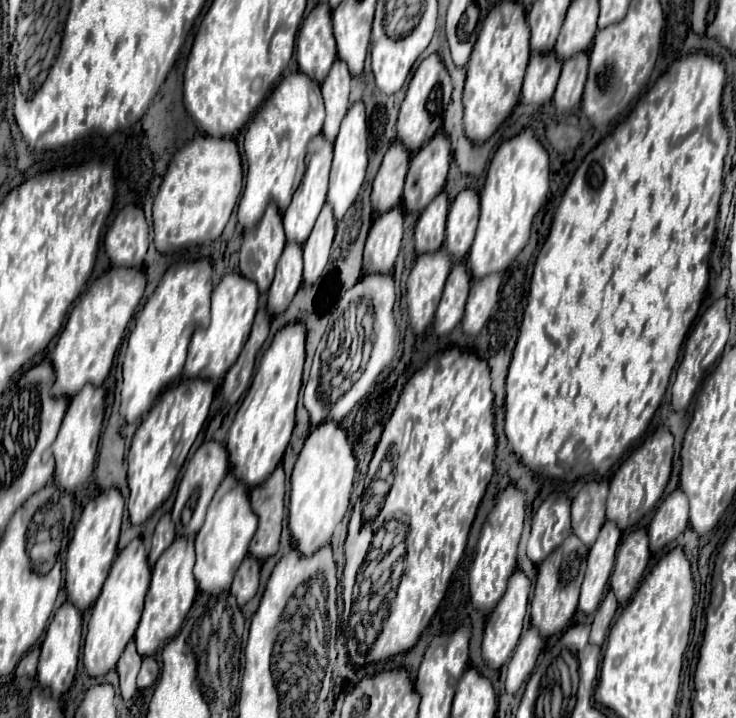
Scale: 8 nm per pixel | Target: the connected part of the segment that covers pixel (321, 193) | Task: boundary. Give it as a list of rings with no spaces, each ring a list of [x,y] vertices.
[[[317,135],[311,145],[309,145],[309,155],[307,155],[307,171],[305,177],[299,185],[299,189],[293,195],[293,201],[289,209],[283,215],[283,225],[287,239],[291,243],[303,245],[307,241],[307,235],[311,235],[311,227],[315,225],[315,219],[319,217],[319,211],[325,205],[327,199],[327,183],[329,183],[329,171],[331,171],[331,161],[333,161],[333,143],[323,139],[323,135]]]

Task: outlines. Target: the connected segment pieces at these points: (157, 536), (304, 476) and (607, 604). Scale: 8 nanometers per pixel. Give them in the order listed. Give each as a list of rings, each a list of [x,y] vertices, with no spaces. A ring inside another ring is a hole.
[[[169,513],[161,517],[161,521],[157,523],[155,527],[155,533],[153,533],[153,547],[151,547],[151,553],[149,553],[149,565],[155,565],[155,561],[159,559],[159,555],[175,541],[175,529],[173,529],[173,523],[171,523],[171,517]]]
[[[325,421],[311,431],[291,475],[291,505],[289,505],[289,529],[301,555],[313,555],[317,549],[331,543],[333,531],[343,519],[357,461],[347,441],[347,433],[335,421]]]
[[[613,591],[607,593],[607,597],[603,599],[603,603],[599,605],[595,617],[593,617],[593,625],[591,625],[591,645],[601,647],[609,635],[611,629],[611,621],[615,617],[617,611],[617,599],[613,595]]]

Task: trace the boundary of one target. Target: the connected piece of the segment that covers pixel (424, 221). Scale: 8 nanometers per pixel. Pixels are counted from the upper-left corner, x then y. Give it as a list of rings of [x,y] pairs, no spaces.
[[[439,193],[429,207],[419,215],[415,225],[415,251],[417,255],[439,251],[445,239],[445,223],[449,213],[449,199],[445,193]]]

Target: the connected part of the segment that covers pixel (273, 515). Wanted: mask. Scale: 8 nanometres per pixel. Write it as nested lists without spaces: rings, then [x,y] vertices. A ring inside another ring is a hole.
[[[279,465],[263,485],[251,491],[251,509],[259,517],[259,527],[249,547],[249,555],[253,559],[265,561],[267,557],[277,553],[285,509],[283,499],[285,499],[285,473],[283,467]]]

